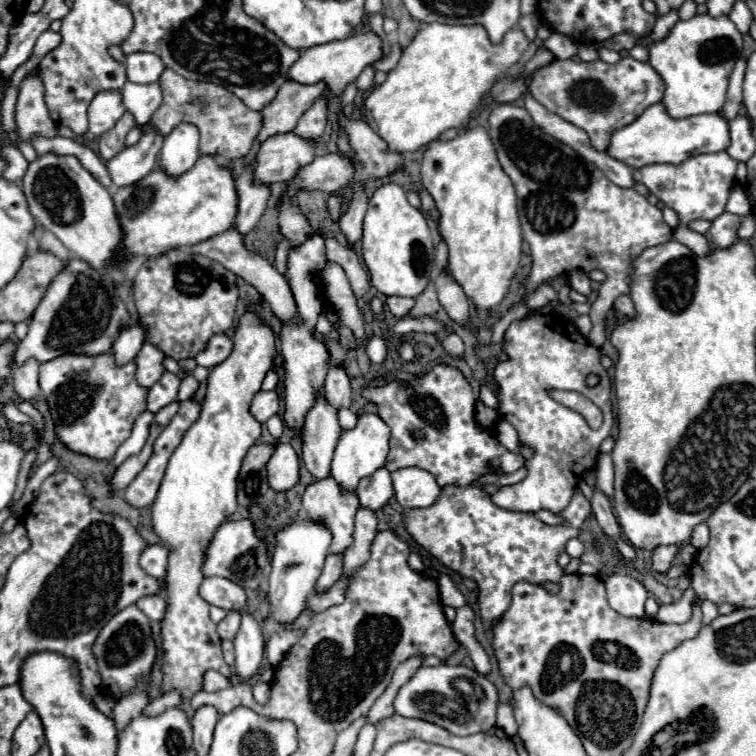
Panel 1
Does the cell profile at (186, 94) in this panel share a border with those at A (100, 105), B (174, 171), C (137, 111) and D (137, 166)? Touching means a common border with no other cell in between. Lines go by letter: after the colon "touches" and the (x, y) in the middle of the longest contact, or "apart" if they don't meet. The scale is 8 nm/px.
A: apart
B: touches (196, 129)
C: touches (159, 101)
D: touches (154, 130)

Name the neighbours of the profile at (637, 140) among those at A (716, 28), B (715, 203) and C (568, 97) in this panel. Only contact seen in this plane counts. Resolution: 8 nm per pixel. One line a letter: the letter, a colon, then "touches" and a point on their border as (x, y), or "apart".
A: touches (684, 117)
B: touches (679, 163)
C: touches (615, 131)

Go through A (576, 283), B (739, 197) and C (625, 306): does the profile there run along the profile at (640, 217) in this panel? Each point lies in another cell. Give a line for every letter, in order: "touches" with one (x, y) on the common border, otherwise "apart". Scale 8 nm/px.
A: touches (575, 269)
B: apart
C: touches (617, 297)

